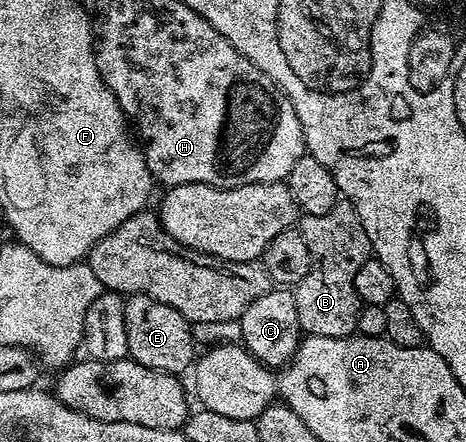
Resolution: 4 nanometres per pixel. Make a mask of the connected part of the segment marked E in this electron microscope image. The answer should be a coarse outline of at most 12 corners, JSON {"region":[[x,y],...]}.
{"region":[[146,293],[125,297],[129,357],[184,374],[194,326]]}

